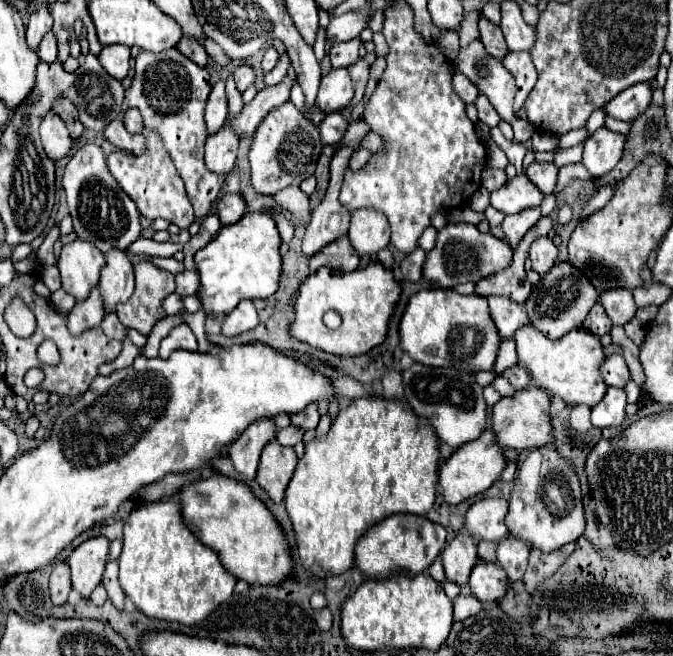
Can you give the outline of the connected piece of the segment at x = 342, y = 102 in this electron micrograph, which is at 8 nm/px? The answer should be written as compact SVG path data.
M331 70L329 74L325 74L321 78L321 86L319 86L319 94L315 100L317 108L307 108L303 114L305 118L311 118L313 110L319 112L339 112L343 110L353 98L353 84L349 78L347 70Z

